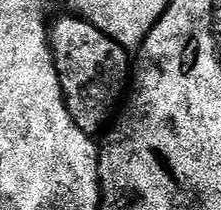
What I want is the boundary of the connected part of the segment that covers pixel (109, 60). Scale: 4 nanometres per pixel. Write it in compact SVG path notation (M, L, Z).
M77 16L69 17L58 18L55 22L53 19L49 23L50 54L54 57L56 76L60 80L68 116L72 116L74 124L84 133L94 136L98 129L101 131L111 121L127 93L128 79L132 74L132 58L123 46L104 36L104 32L100 32L100 28L91 22L85 22Z

